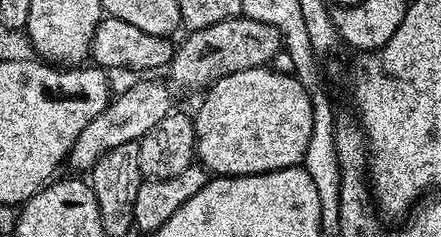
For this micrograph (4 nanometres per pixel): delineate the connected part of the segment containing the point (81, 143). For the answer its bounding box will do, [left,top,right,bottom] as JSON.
[67,78,173,174]

